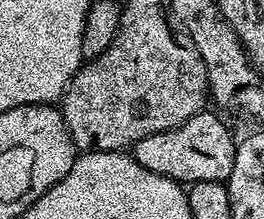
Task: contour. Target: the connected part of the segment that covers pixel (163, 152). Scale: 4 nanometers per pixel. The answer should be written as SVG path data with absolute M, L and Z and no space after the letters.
M205 111L186 119L178 127L170 131L158 131L154 135L146 135L146 139L138 139L131 146L130 156L146 171L154 171L158 175L168 177L172 181L191 183L194 181L227 182L230 171L234 171L234 155L237 138L232 138L223 116L215 112Z

